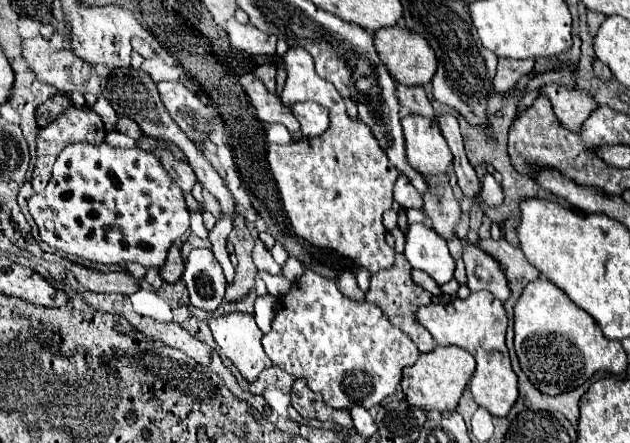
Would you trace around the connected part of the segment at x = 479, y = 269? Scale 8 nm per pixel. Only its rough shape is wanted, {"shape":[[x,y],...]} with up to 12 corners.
{"shape":[[468,239],[462,259],[470,291],[510,297],[502,265]]}

